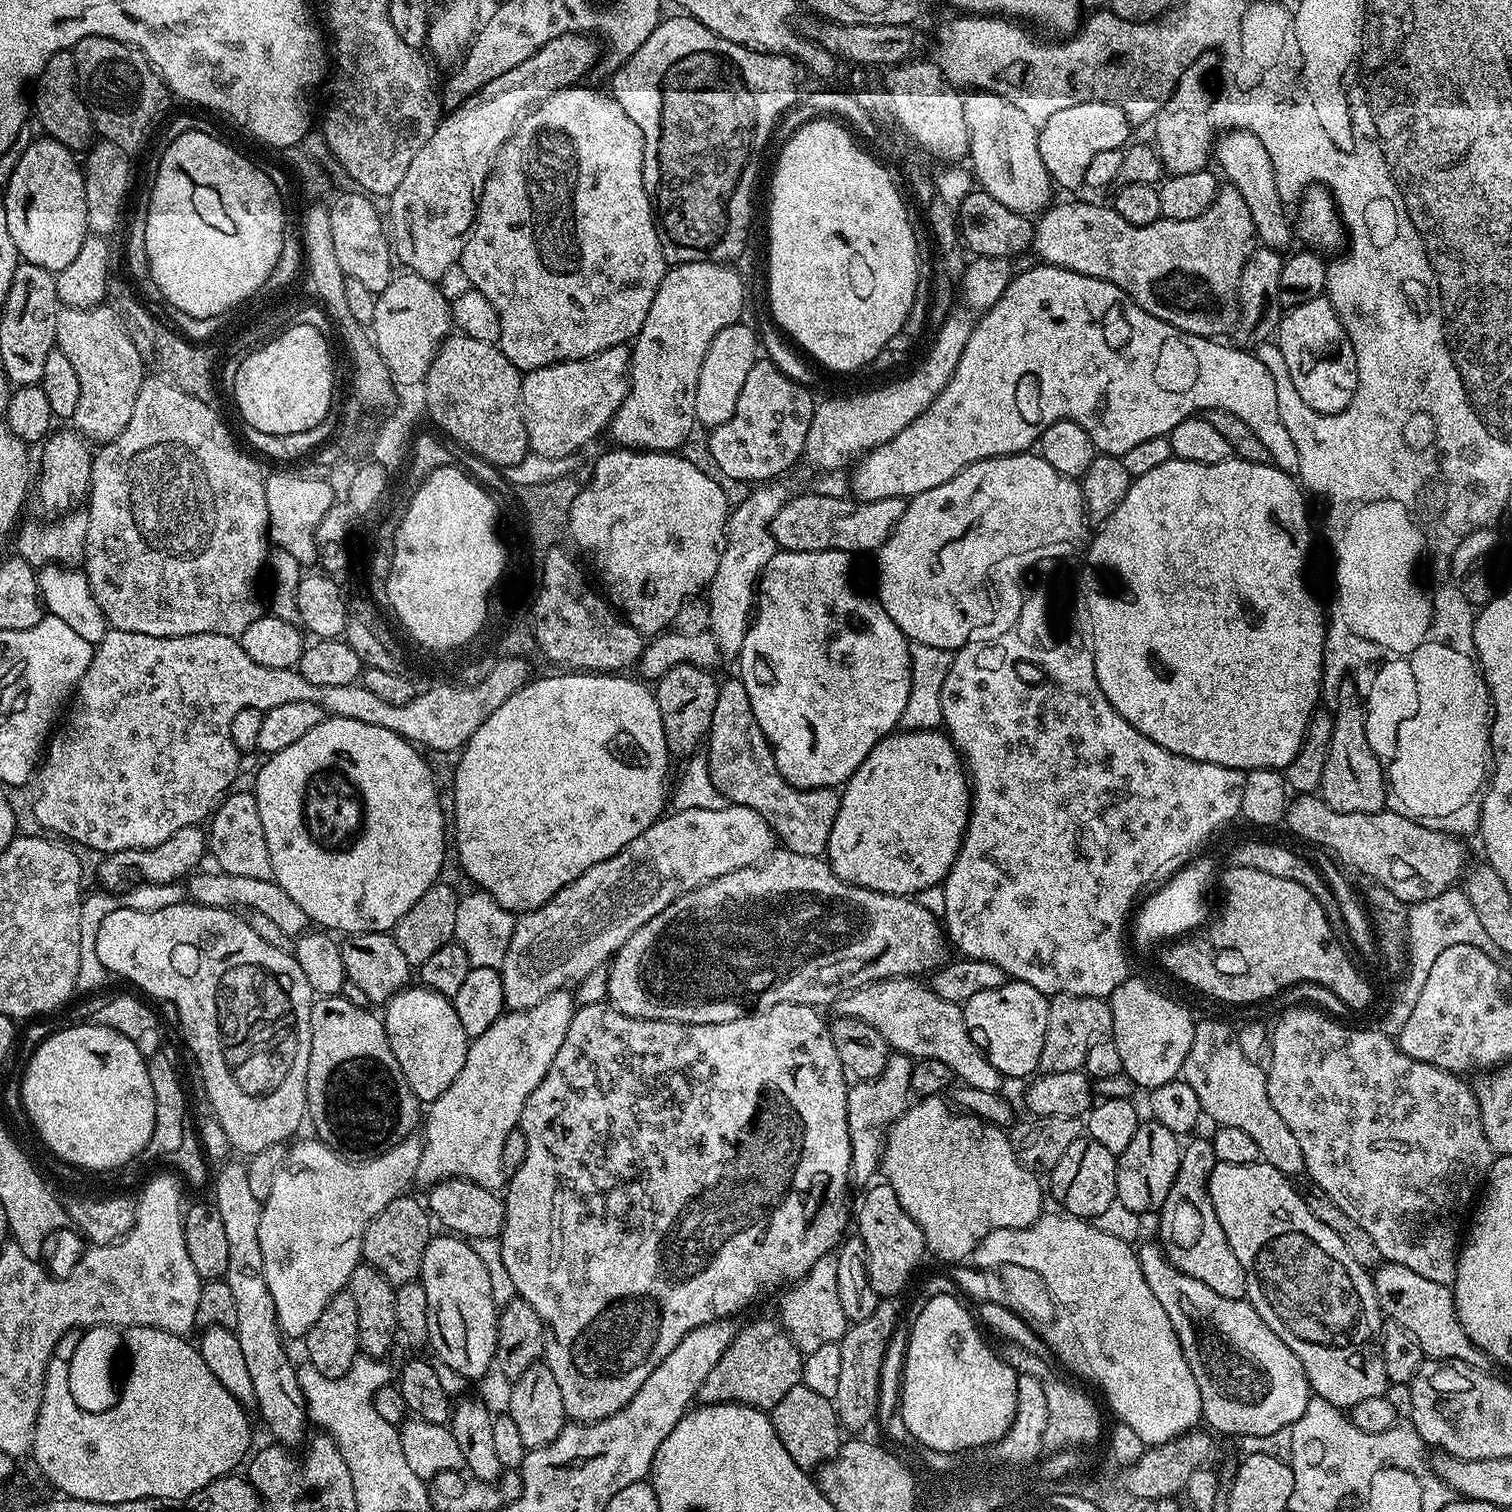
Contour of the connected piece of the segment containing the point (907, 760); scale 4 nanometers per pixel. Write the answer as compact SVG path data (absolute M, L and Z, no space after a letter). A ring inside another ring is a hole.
M940 730L889 734L878 741L862 766L842 785L838 818L830 830L828 864L846 882L895 896L911 897L935 884L943 885L958 850L964 846L971 803L970 777L951 736Z

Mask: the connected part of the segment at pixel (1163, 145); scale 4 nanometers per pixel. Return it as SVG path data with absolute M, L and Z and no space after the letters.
M1191 67L1182 74L1182 78L1176 83L1176 91L1154 117L1154 125L1156 124L1154 147L1168 176L1205 171L1214 152L1214 135L1212 136L1214 98L1211 90L1209 92L1207 86L1202 84L1202 78L1196 71L1195 67Z

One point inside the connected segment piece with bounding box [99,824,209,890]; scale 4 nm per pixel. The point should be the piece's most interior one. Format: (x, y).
(179, 857)

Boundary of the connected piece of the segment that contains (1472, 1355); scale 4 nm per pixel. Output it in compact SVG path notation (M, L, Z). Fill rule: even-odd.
M1381 1263L1374 1272L1376 1297L1380 1303L1381 1313L1391 1323L1400 1324L1414 1338L1429 1360L1461 1360L1464 1364L1480 1366L1486 1357L1475 1342L1462 1330L1456 1313L1456 1303L1449 1285L1430 1282L1422 1274L1414 1274L1406 1266Z

